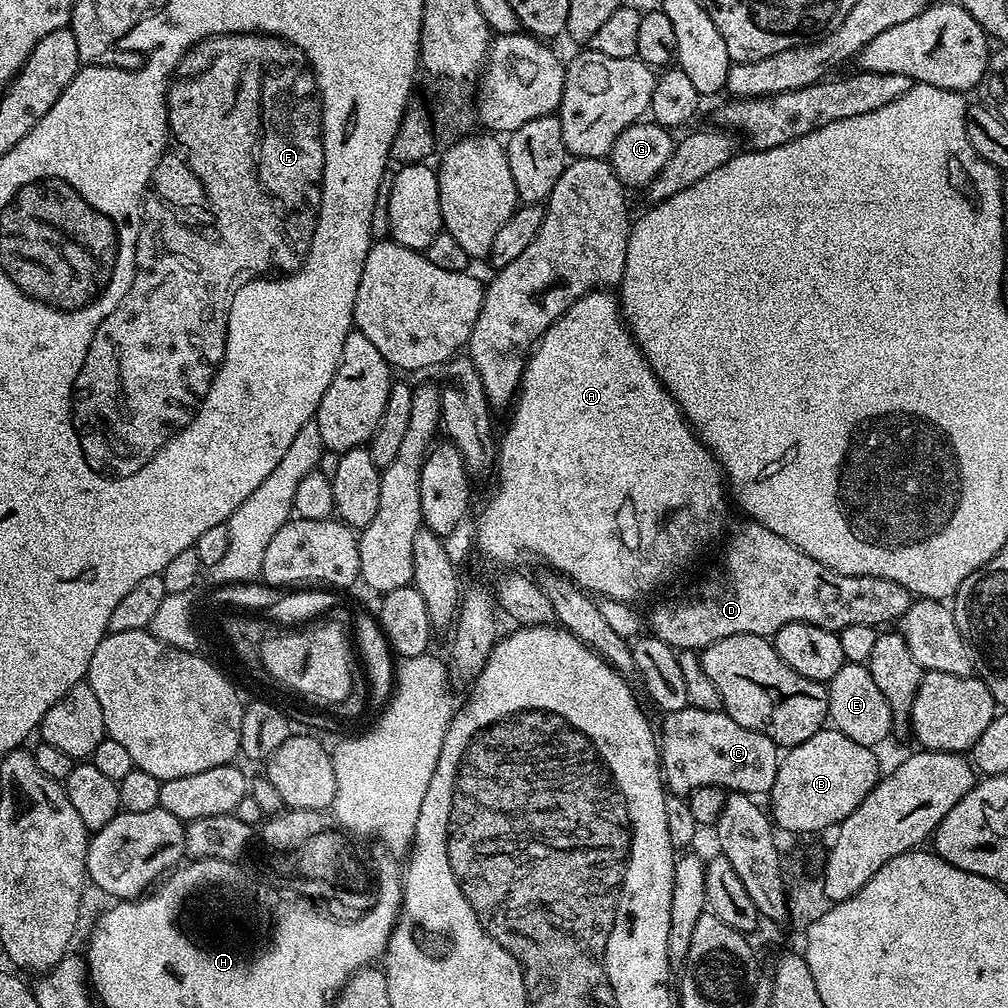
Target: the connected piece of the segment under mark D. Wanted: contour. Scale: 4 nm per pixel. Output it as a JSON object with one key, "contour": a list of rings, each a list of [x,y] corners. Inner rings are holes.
{"contour":[[[755,522],[744,523],[748,524],[742,525],[724,548],[724,569],[713,580],[702,581],[693,596],[668,600],[658,605],[652,616],[652,624],[650,620],[651,635],[677,650],[703,650],[734,634],[772,638],[778,630],[782,630],[782,626],[790,622],[806,622],[833,630],[863,624],[892,626],[899,622],[906,610],[910,610],[914,597],[906,590],[906,586],[898,586],[898,582],[890,582],[890,578],[840,576],[834,570],[822,566],[822,562],[810,558],[810,554],[786,542],[786,538],[778,538],[778,534],[766,530],[766,526]]]}

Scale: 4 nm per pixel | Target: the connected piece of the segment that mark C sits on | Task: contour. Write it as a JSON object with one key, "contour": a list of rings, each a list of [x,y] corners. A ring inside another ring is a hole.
{"contour":[[[694,707],[683,708],[677,712],[667,713],[663,717],[664,725],[658,728],[658,747],[660,749],[660,770],[664,787],[673,796],[688,797],[698,786],[718,786],[729,793],[742,792],[753,798],[771,793],[774,778],[782,759],[778,745],[766,734],[738,726],[734,718],[721,710],[698,710]]]}

